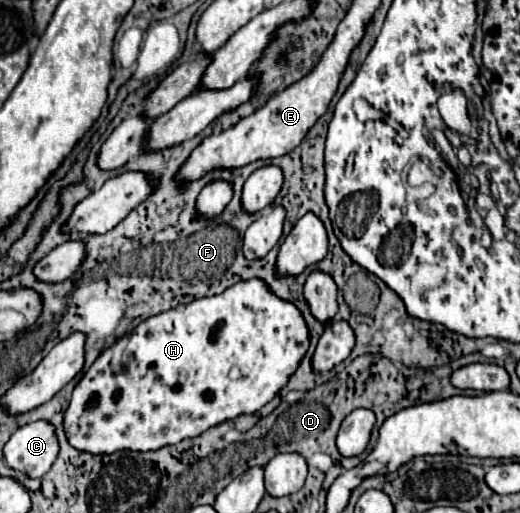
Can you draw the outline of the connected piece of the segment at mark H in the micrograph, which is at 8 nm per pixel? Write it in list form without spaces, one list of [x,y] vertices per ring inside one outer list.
[[[253,277],[253,279],[247,279],[247,281],[239,281],[219,295],[203,297],[203,299],[197,299],[197,301],[185,305],[183,309],[169,309],[169,311],[163,311],[155,317],[149,317],[147,321],[137,325],[137,329],[133,329],[133,333],[125,335],[113,347],[109,347],[105,353],[101,353],[101,357],[91,365],[91,369],[85,373],[85,377],[79,381],[79,385],[75,387],[75,391],[71,395],[69,409],[65,413],[65,433],[69,433],[69,443],[75,449],[89,451],[89,453],[115,453],[115,451],[121,451],[121,449],[153,451],[153,449],[161,449],[165,445],[175,445],[175,443],[179,443],[187,437],[201,435],[203,431],[207,431],[213,425],[235,419],[243,413],[259,411],[263,405],[267,405],[287,385],[289,377],[295,373],[295,369],[303,361],[307,349],[309,349],[309,329],[305,325],[301,311],[291,301],[277,297],[267,287],[267,283],[263,279]]]

